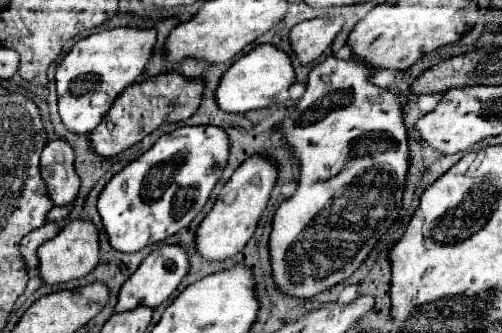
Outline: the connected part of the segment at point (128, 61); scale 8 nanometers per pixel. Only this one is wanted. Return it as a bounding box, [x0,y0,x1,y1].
[57,27,157,133]

